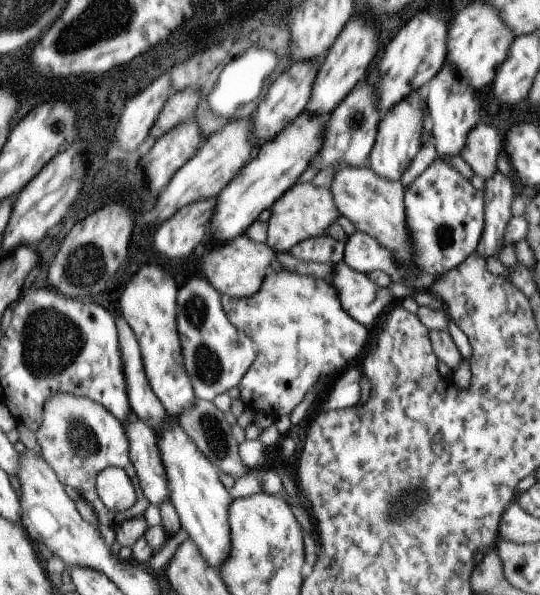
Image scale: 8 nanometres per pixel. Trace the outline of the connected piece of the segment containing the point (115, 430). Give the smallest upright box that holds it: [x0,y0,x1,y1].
[34,393,149,528]

